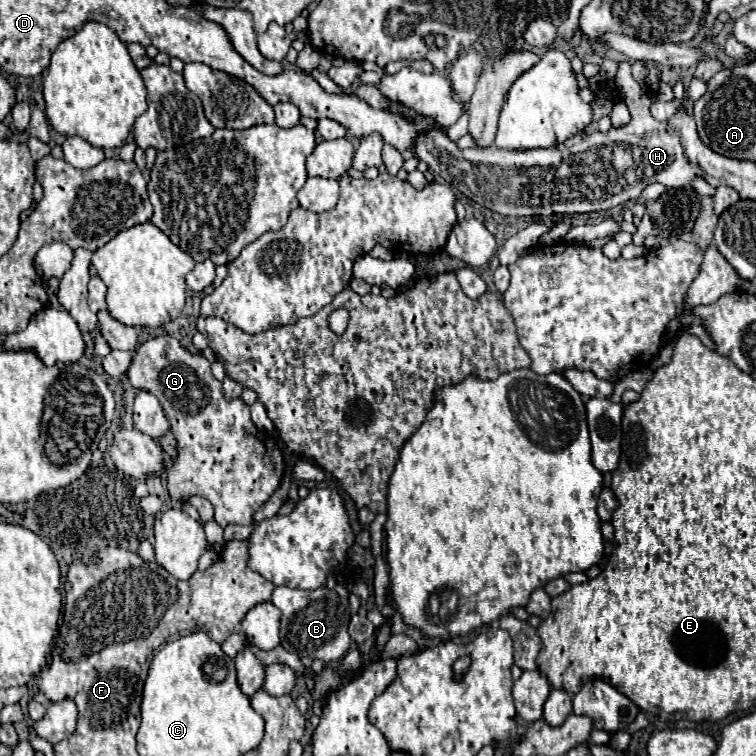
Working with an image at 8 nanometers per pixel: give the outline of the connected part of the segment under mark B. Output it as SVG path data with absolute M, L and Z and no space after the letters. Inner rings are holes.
M276 587L272 593L272 603L282 611L280 639L282 647L298 657L306 655L310 659L320 659L324 663L338 661L350 649L350 603L328 587L318 587L314 591Z

